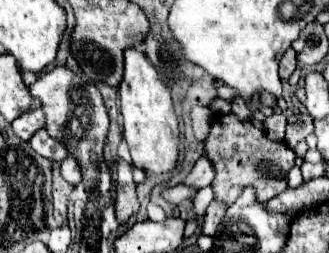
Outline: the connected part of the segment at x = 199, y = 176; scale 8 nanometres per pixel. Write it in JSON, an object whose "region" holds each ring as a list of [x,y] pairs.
{"region":[[[200,156],[200,160],[194,164],[192,172],[186,176],[184,184],[194,186],[196,190],[200,190],[200,188],[212,184],[214,174],[216,174],[216,172],[212,170],[212,162],[208,162],[208,156]]]}

